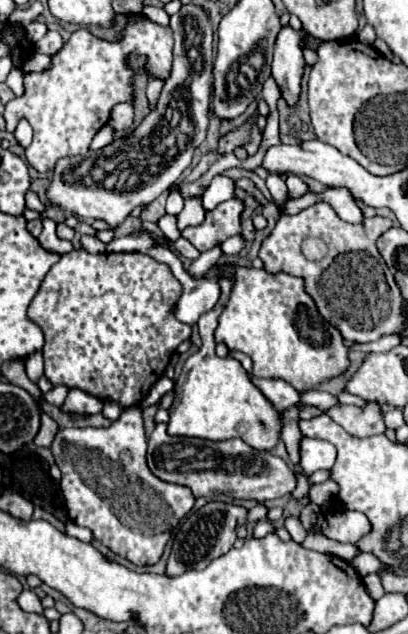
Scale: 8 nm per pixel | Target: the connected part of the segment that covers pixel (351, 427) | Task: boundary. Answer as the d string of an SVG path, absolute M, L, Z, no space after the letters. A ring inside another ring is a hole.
M371 404L367 408L357 408L357 406L335 406L331 410L325 412L327 416L331 416L339 426L343 426L349 434L365 438L365 436L373 436L373 434L385 434L385 424L383 424L383 416L379 410L379 404Z

